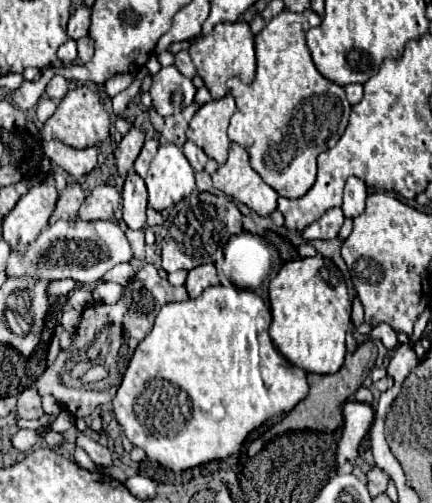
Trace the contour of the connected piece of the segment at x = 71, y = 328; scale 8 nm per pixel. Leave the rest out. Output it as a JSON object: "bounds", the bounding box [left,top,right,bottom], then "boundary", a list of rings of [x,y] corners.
{"bounds":[60,309,80,333],"boundary":[[[74,309],[66,311],[66,313],[62,315],[62,319],[60,319],[60,325],[62,325],[68,333],[74,333],[76,327],[78,327],[78,323],[80,323],[80,315],[78,315]]]}

